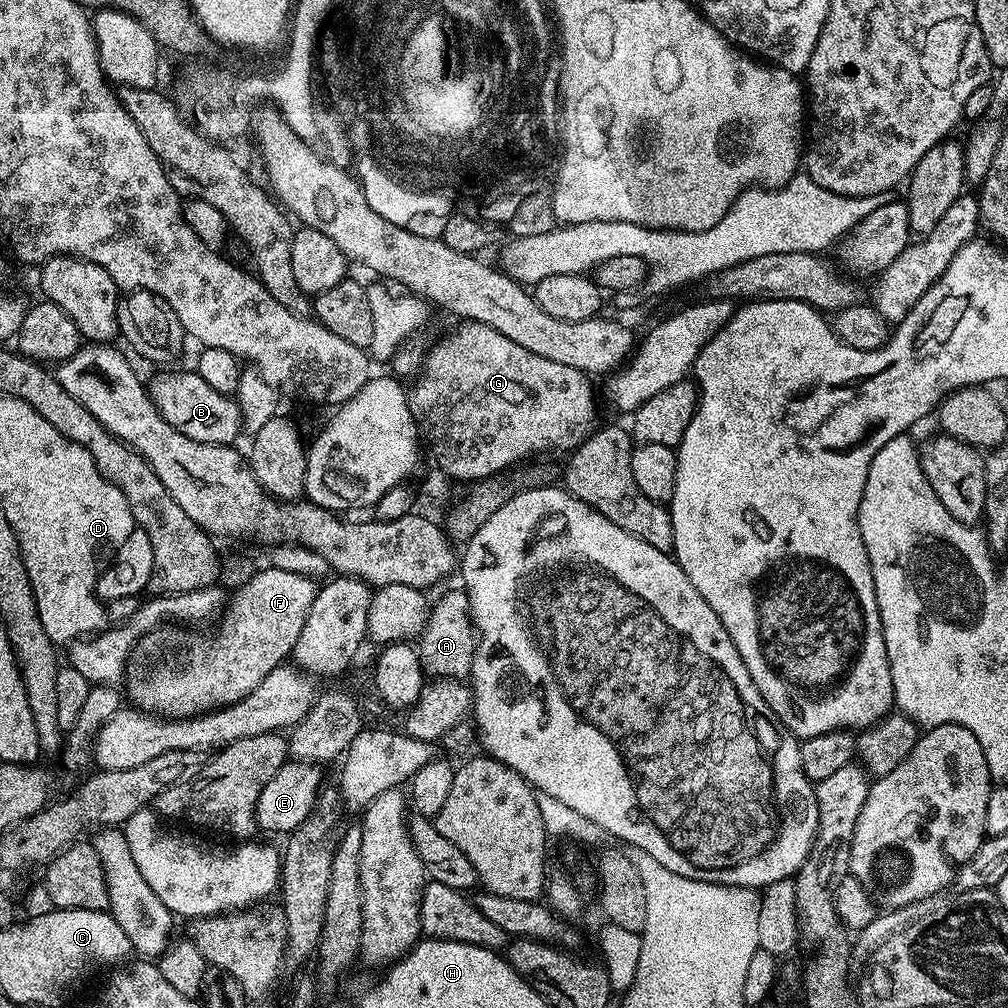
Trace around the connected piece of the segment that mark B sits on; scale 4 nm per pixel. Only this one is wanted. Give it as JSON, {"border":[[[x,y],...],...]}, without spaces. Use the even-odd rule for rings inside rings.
{"border":[[[172,370],[157,371],[160,373],[146,384],[148,397],[160,412],[161,419],[174,426],[174,430],[186,434],[186,438],[194,438],[194,442],[235,445],[236,434],[239,434],[242,426],[239,403],[232,396],[223,396],[218,394],[218,390],[210,390],[210,386],[202,382],[195,370],[168,371]]]}

